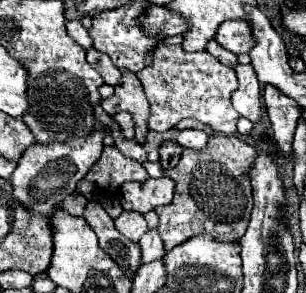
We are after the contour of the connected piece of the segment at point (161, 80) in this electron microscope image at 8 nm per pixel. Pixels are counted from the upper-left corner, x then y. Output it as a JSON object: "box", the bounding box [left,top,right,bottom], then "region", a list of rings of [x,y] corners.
{"box":[137,45,239,135],"region":[[[159,45],[153,53],[153,63],[137,73],[143,85],[145,97],[151,105],[151,115],[147,121],[149,131],[169,131],[181,119],[193,117],[207,123],[215,133],[235,135],[239,113],[231,105],[231,95],[237,89],[237,77],[233,67],[219,63],[207,51],[189,53],[181,45]]]}

